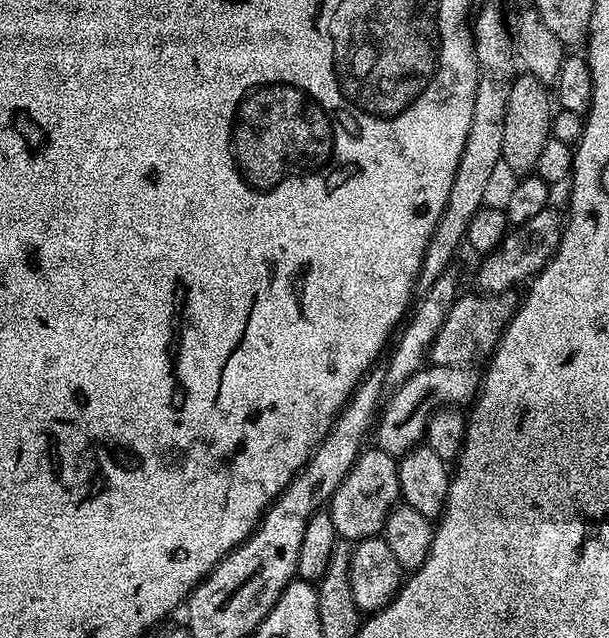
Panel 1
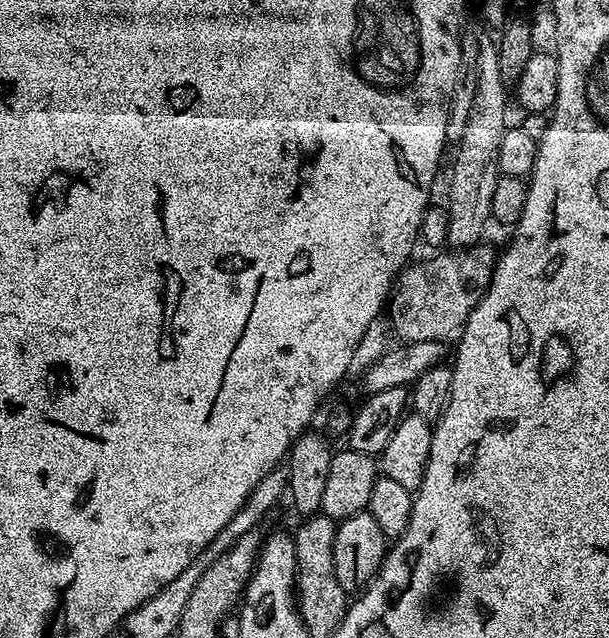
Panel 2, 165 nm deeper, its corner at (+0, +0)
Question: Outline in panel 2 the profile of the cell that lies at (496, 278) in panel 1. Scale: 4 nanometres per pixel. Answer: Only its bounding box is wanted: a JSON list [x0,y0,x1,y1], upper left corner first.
[390,242,498,344]

